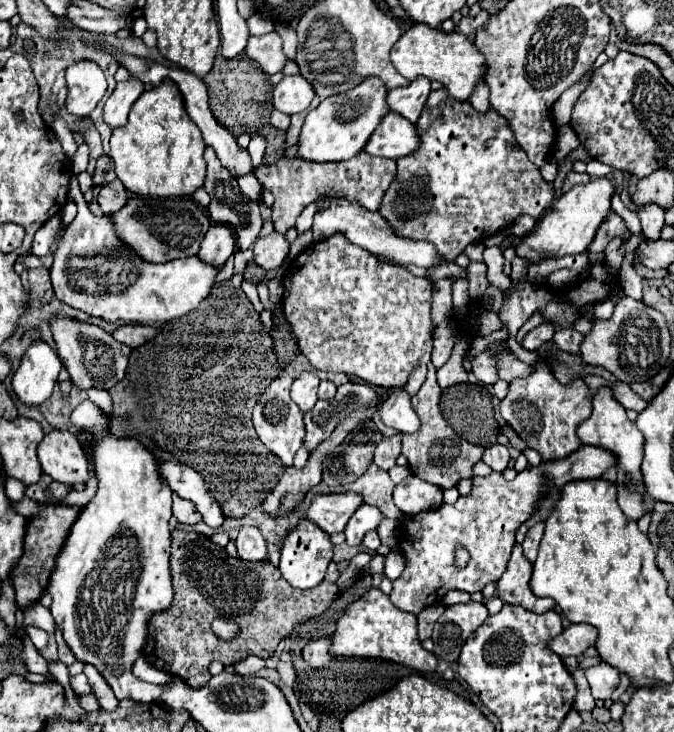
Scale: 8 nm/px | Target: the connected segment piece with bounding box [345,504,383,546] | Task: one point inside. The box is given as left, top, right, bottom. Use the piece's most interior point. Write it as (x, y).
(367, 517)

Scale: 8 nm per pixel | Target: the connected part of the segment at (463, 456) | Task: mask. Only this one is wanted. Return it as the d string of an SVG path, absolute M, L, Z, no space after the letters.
M429 362L427 364L427 378L421 386L421 390L411 398L413 410L419 414L421 428L413 434L403 434L403 448L401 454L407 458L409 468L415 476L421 480L435 484L439 488L453 488L461 478L471 478L473 476L473 466L481 460L483 456L483 446L469 444L451 430L451 426L443 420L441 410L439 410L439 398L441 398L441 388L437 384L437 368Z

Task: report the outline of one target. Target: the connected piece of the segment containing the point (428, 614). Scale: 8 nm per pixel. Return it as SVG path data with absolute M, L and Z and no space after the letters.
M433 604L433 606L429 606L427 610L423 610L423 612L417 616L417 620L419 620L419 624L417 624L417 638L419 638L419 642L423 642L423 640L427 640L427 638L431 636L433 624L435 624L437 618L443 614L443 610L445 610L443 604Z

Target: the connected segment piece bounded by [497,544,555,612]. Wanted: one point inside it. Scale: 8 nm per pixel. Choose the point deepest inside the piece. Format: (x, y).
(513, 587)

